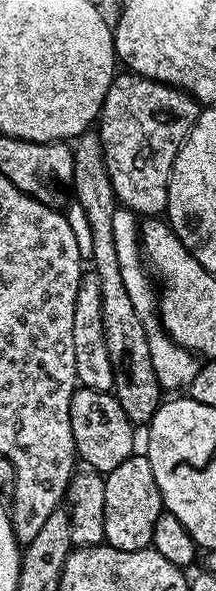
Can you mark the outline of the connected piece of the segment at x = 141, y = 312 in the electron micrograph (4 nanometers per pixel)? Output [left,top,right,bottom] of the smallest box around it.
[112,208,200,392]

